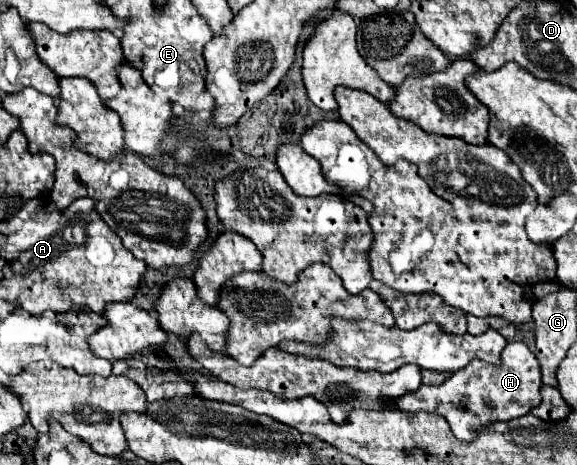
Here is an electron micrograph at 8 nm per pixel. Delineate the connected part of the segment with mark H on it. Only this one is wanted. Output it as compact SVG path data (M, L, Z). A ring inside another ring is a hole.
M508 343L502 351L502 361L490 365L474 359L474 363L462 367L442 385L422 385L412 393L398 399L400 411L432 411L444 415L454 435L462 441L474 439L474 433L492 421L510 421L526 415L540 403L540 365L534 353L524 343Z

